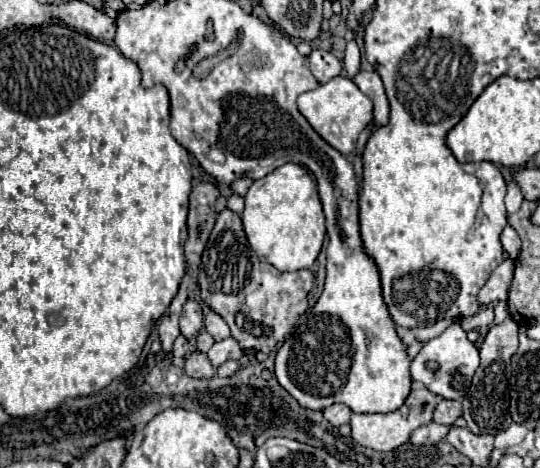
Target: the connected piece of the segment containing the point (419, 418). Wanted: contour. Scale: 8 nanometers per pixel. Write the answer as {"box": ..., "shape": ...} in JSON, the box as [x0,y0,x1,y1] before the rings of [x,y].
{"box":[351,387,437,451],"shape":[[[425,387],[413,389],[409,393],[409,397],[405,399],[405,403],[393,413],[377,413],[377,415],[357,415],[357,413],[353,413],[351,415],[351,437],[353,437],[355,443],[359,443],[363,447],[371,447],[371,449],[377,449],[377,451],[393,451],[399,445],[407,443],[409,435],[419,425],[431,423],[435,405],[437,405],[437,397],[431,391],[427,391]]]}

